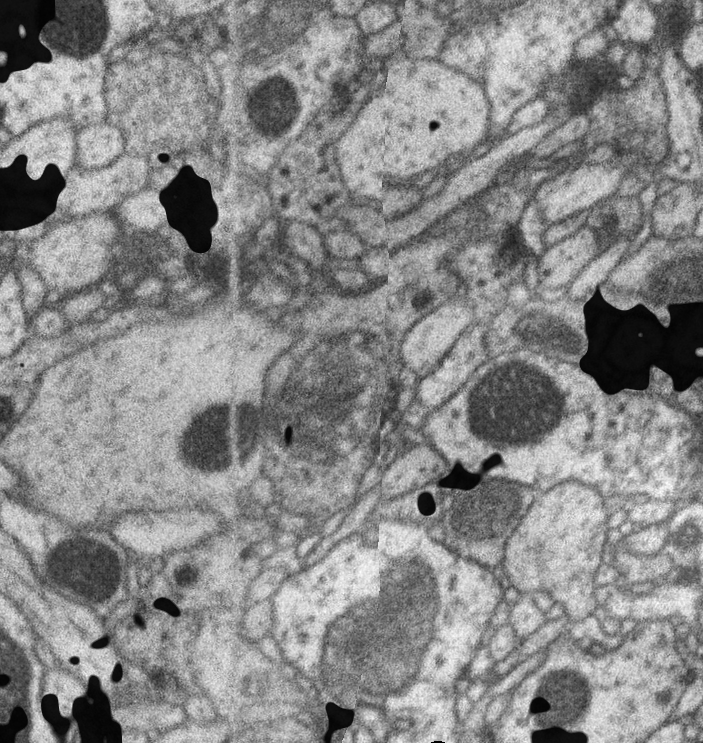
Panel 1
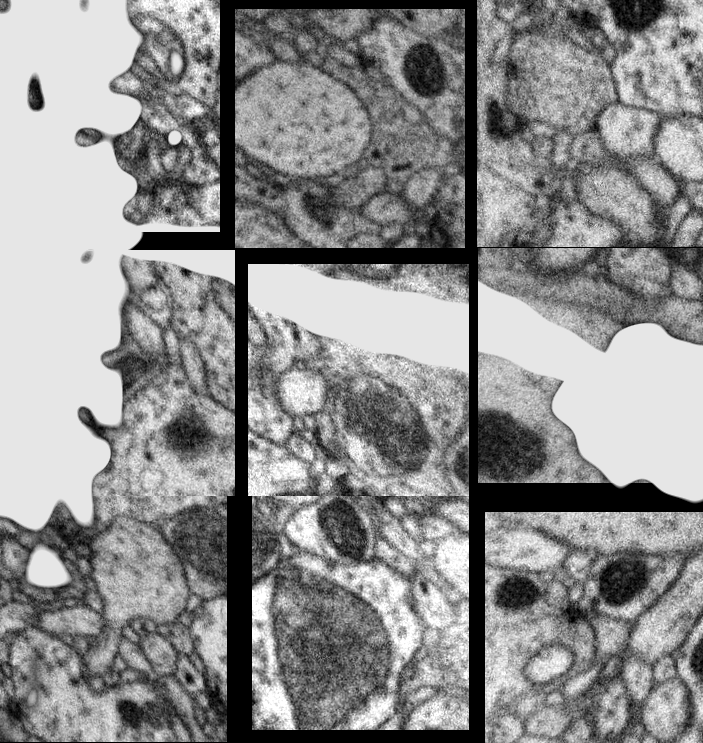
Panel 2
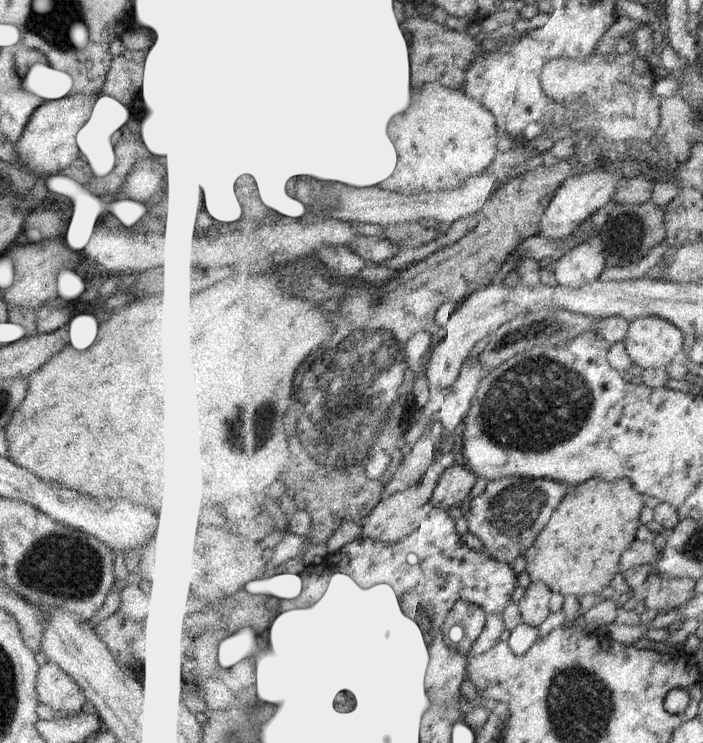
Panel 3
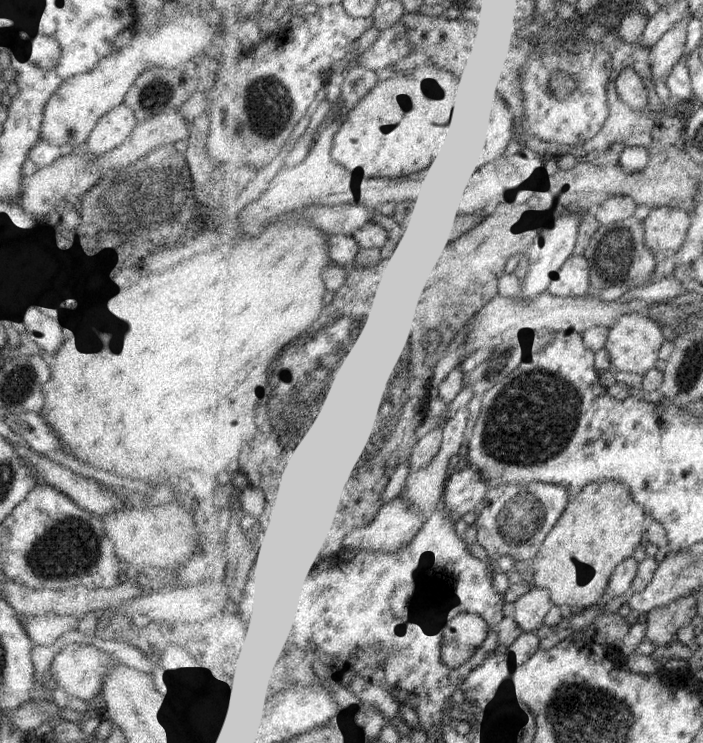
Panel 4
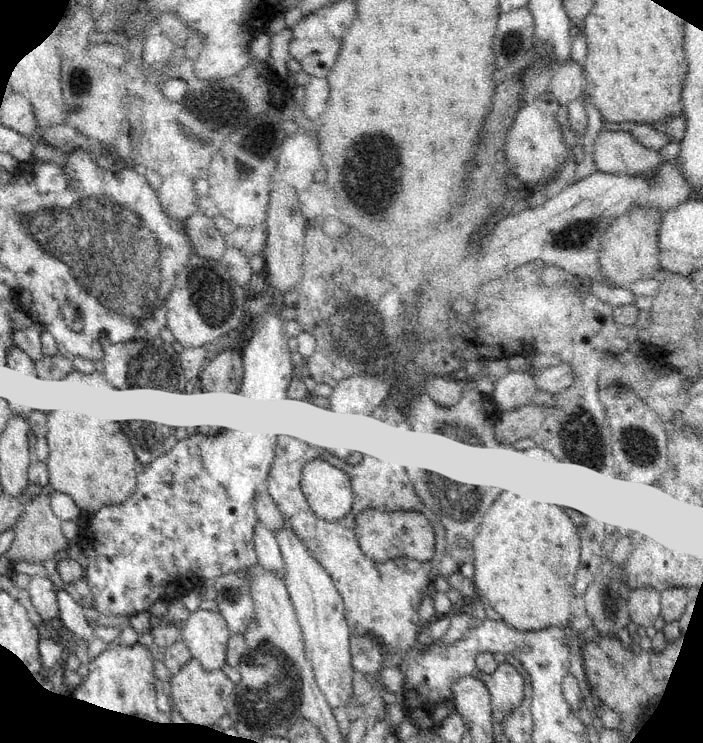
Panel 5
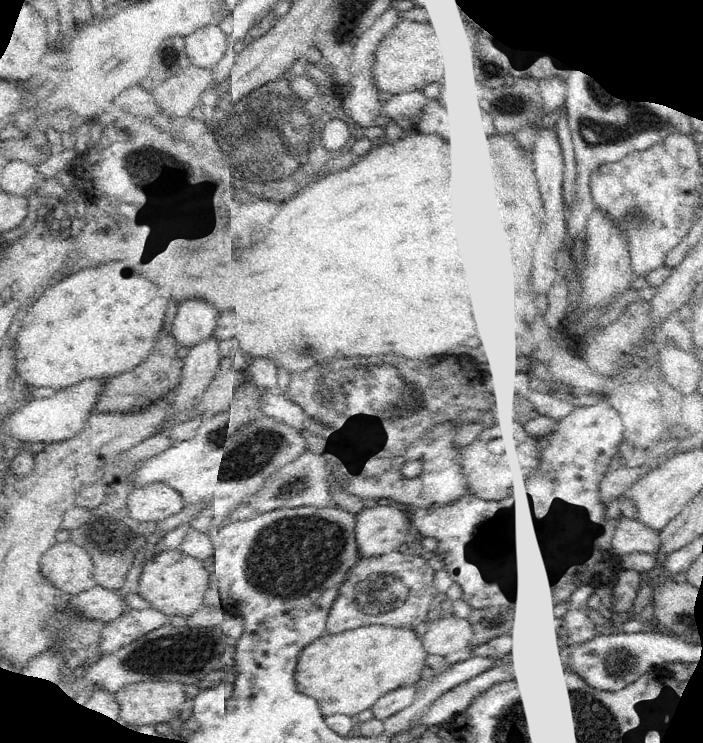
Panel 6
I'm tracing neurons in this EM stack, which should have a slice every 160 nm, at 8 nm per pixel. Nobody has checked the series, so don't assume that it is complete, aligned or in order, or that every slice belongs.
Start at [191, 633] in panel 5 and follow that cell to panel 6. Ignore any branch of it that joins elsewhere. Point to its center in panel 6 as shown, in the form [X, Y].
[172, 583]

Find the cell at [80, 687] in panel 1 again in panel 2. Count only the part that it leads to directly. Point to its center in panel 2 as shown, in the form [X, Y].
[667, 712]

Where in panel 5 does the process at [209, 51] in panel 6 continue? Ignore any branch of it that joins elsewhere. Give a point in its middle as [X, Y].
[691, 235]

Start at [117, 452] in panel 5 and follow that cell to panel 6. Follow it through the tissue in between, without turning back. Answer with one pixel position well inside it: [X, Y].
[348, 674]

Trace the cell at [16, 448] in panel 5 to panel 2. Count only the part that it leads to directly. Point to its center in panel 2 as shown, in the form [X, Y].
[76, 620]

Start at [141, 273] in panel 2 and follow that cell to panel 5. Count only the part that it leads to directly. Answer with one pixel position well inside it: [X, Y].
[317, 606]

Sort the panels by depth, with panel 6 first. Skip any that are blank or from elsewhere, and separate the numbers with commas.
6, 4, 3, 1, 2, 5

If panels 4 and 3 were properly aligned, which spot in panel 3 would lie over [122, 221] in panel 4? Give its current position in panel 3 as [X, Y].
[117, 235]

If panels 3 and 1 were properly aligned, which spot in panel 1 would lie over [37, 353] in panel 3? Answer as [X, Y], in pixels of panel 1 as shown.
[50, 355]

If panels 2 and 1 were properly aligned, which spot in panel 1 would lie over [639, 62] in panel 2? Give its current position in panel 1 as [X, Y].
[71, 81]

